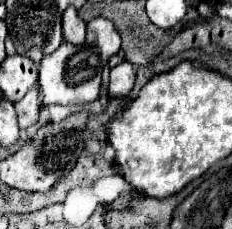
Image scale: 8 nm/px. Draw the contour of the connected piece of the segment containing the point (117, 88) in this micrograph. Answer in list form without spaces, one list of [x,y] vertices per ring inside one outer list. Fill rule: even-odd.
[[[120,62],[116,68],[110,70],[110,96],[124,98],[134,88],[134,68],[128,62]]]

